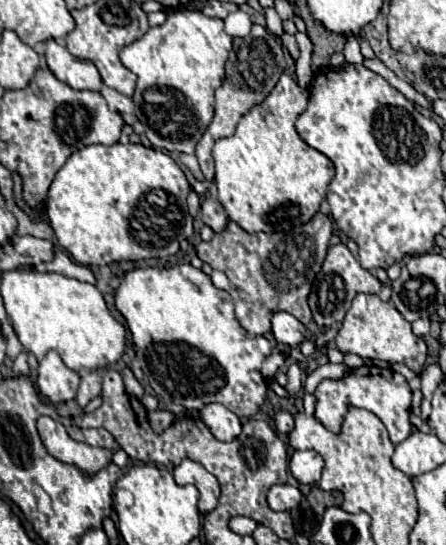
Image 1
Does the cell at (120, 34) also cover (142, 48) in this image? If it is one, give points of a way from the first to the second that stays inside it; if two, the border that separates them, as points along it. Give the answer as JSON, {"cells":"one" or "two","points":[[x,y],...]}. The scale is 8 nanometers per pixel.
{"cells":"two","points":[[136,87],[136,75],[131,73],[121,63],[120,52],[123,50],[123,47],[131,45],[131,43],[140,39],[150,28]]}

